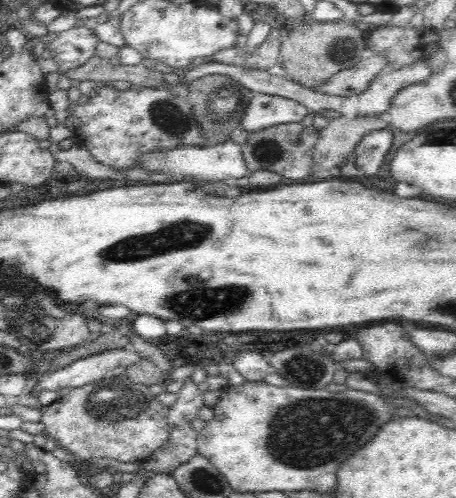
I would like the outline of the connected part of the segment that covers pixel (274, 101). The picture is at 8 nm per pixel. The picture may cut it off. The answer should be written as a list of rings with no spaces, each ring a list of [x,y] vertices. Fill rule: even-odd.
[[[254,94],[241,118],[240,126],[249,133],[276,124],[301,122],[312,110],[290,98]]]

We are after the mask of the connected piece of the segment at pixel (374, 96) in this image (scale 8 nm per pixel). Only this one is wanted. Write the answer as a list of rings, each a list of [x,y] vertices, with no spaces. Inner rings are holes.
[[[420,61],[395,71],[378,73],[372,82],[369,82],[368,88],[359,94],[356,115],[386,118],[392,99],[398,92],[413,84],[422,84],[430,75],[427,61]]]

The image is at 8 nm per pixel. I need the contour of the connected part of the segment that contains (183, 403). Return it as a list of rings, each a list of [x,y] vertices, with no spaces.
[[[192,378],[184,381],[182,389],[177,394],[176,401],[169,407],[166,415],[166,431],[168,439],[158,450],[138,462],[138,469],[132,471],[134,477],[142,477],[144,482],[156,475],[171,475],[176,467],[186,464],[197,453],[197,432],[192,429],[192,420],[196,420],[198,412],[203,406],[203,392]]]

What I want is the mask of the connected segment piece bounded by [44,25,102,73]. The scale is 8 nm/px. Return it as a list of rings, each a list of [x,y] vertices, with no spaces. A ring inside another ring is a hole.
[[[83,25],[56,35],[56,38],[50,40],[44,48],[47,48],[51,58],[58,62],[59,73],[65,73],[71,68],[88,62],[88,59],[95,55],[98,44],[102,42],[94,30]]]

